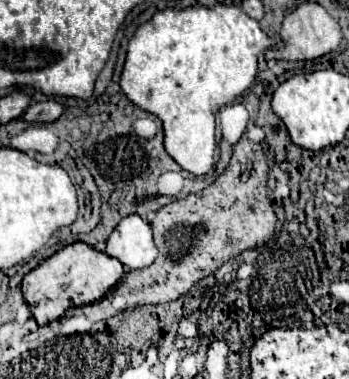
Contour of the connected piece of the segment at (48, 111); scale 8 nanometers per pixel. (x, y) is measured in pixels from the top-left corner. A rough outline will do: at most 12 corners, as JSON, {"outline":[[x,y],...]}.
{"outline":[[55,100],[31,104],[27,122],[53,122],[63,106]]}

